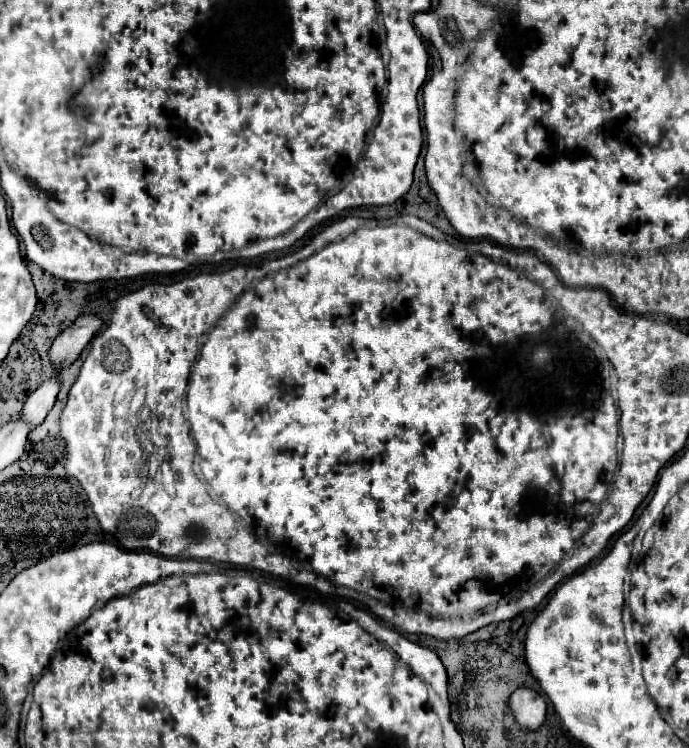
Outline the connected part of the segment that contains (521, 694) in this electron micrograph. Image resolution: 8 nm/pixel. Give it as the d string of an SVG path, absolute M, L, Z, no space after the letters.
M517 688L511 694L509 708L521 728L537 730L545 720L547 702L539 692L535 692L531 688Z

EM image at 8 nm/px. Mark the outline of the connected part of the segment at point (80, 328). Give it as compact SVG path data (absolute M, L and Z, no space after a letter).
M81 316L79 320L75 320L73 326L63 330L63 334L55 338L49 350L53 370L61 372L63 368L69 368L79 358L89 340L95 336L95 332L101 328L101 324L103 322L97 316Z

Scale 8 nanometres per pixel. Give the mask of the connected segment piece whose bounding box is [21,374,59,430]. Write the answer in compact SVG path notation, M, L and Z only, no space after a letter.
M53 374L53 378L45 384L41 384L27 400L25 400L25 406L21 410L21 416L23 420L29 424L29 430L37 428L47 412L53 408L55 404L55 398L57 398L57 392L59 392L59 376Z

